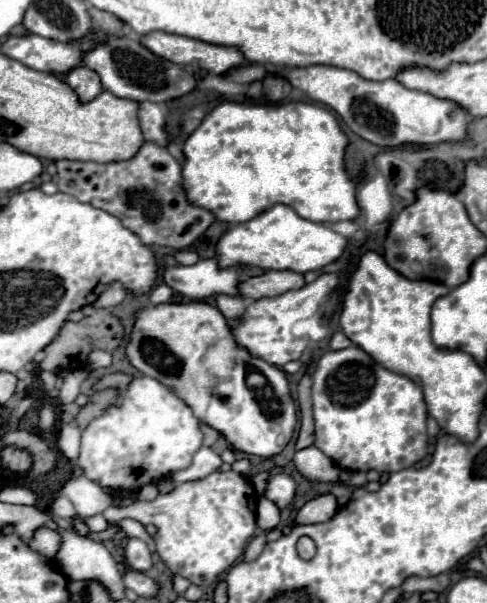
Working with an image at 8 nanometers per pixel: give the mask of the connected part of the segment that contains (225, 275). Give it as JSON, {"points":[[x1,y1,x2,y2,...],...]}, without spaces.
{"points":[[213,258,199,260,193,266,169,266,163,274,163,282,169,288,191,300,203,300,213,294,237,296,239,280,237,270,221,270]]}

